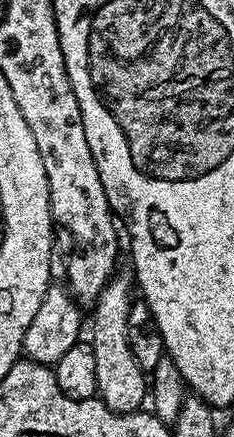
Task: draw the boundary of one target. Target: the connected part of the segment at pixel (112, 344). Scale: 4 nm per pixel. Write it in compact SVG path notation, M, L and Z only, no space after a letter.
M116 275L111 278L111 282L107 284L101 291L101 295L95 300L93 306L93 312L95 314L89 317L89 329L91 325L91 337L89 337L89 343L93 347L93 359L97 362L97 396L100 401L103 401L108 405L115 413L137 413L144 408L145 402L149 397L149 377L144 373L142 367L137 363L137 359L133 355L133 351L129 351L129 307L133 300L133 281L130 276L122 277L122 275Z

